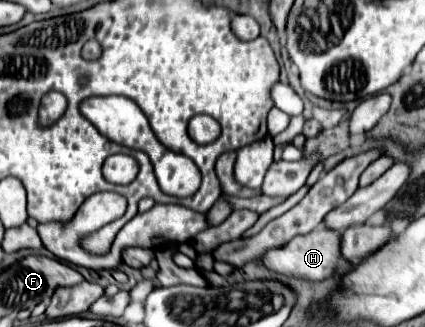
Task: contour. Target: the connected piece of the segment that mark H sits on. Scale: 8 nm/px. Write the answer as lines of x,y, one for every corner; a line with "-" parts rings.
319,226
313,232
309,232
309,234
295,236
285,246
271,248
271,250
263,252
257,260
267,270
271,270
271,272
275,272
279,276
291,276
291,278
299,278
299,280
319,282
319,280
325,280
325,278
333,276
333,272
335,272
335,262
339,258
339,238
341,238
339,232

